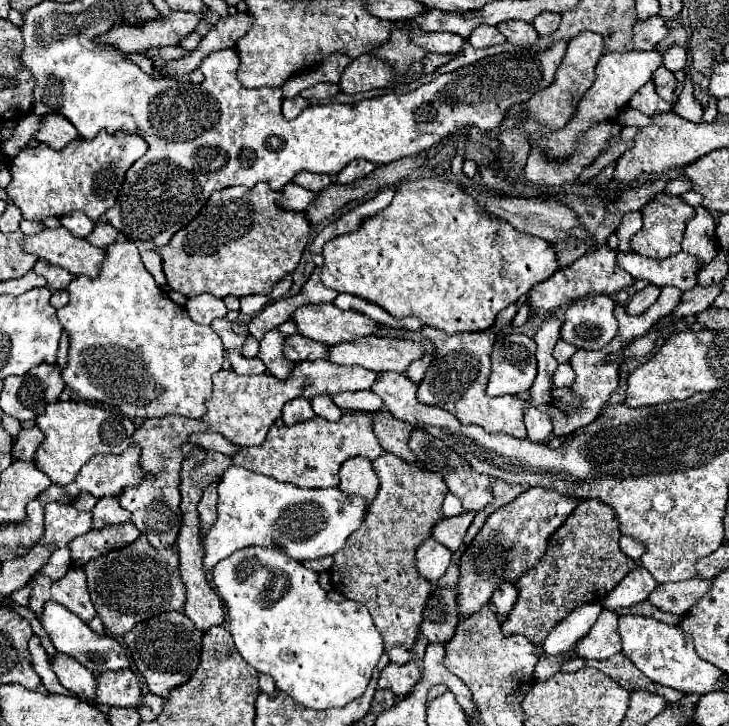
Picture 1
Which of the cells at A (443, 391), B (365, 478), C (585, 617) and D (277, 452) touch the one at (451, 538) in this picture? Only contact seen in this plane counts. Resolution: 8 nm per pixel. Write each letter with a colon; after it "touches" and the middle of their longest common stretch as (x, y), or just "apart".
A: apart
B: apart
C: apart
D: apart

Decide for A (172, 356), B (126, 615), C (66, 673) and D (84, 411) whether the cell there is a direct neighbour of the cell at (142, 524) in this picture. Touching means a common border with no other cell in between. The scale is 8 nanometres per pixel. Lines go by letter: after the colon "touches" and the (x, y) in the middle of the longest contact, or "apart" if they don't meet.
A: touches (173, 414)
B: touches (153, 545)
C: apart
D: touches (131, 436)

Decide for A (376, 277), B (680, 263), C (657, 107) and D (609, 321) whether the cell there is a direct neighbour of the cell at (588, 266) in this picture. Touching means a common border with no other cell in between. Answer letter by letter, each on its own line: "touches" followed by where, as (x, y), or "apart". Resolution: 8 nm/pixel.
A: touches (543, 281)
B: touches (622, 267)
C: apart
D: touches (589, 295)

